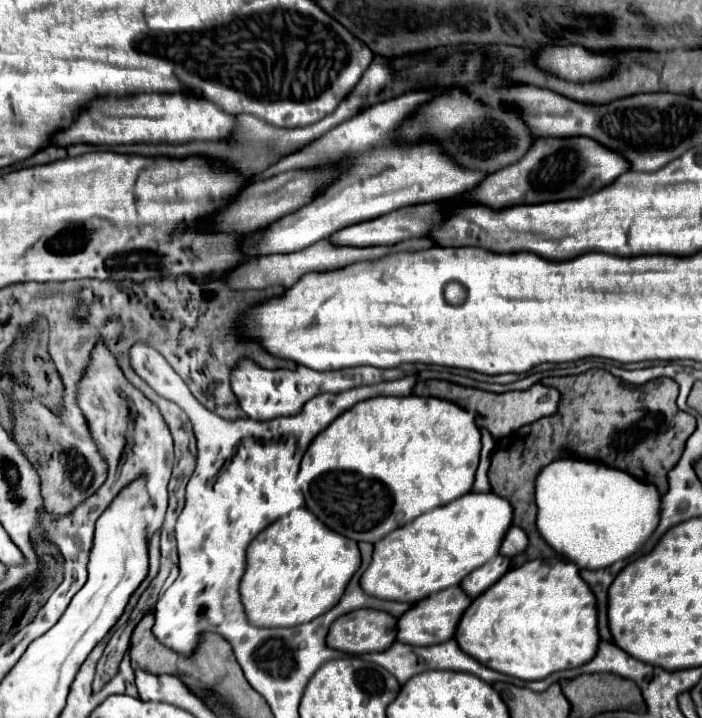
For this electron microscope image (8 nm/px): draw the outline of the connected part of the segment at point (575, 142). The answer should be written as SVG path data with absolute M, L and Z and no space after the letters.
M585 137L539 139L531 145L527 155L521 157L517 163L503 167L503 171L491 173L479 187L465 193L463 197L451 199L449 203L473 201L473 203L485 203L493 209L503 209L519 203L577 199L613 183L613 179L617 179L617 175L625 171L629 171L629 163L625 163L621 155L613 155L613 151L601 147L593 139L585 139Z

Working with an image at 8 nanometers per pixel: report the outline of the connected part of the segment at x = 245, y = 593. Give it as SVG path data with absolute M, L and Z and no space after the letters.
M305 507L291 511L289 515L279 517L275 523L265 527L251 543L245 555L245 575L239 583L241 603L245 607L247 621L255 627L293 627L297 623L313 621L317 615L323 615L341 599L341 591L345 591L345 583L359 569L361 555L357 543L353 539L345 539L335 531L329 531L311 511Z

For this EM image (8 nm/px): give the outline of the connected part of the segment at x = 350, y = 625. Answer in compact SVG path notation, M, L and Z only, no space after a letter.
M357 609L335 619L327 633L327 647L349 653L365 655L385 651L395 641L397 619L377 609Z

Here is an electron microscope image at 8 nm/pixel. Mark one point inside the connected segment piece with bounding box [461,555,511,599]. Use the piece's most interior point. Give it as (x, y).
(480, 580)

